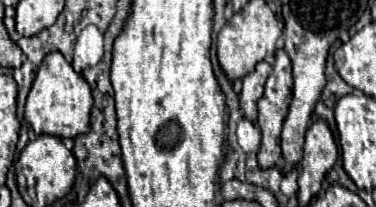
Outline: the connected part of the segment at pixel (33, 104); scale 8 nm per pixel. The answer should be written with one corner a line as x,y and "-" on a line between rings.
53,51
47,53
37,69
35,81
31,85
27,105
25,105
25,119
31,123
37,135
57,135
61,139
77,137
89,131
89,113
93,107
93,97
87,81
81,73
77,73
71,63
61,57
61,53

